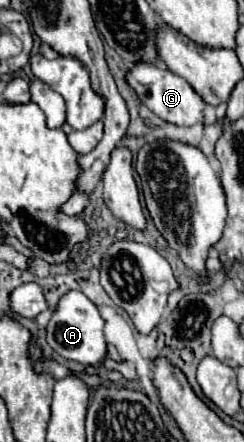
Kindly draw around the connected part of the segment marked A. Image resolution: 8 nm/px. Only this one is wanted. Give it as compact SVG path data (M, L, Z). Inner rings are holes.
M68 291L60 297L48 321L46 341L64 359L72 359L82 365L98 365L106 357L106 339L102 327L104 327L104 319L100 317L98 307L82 291Z

